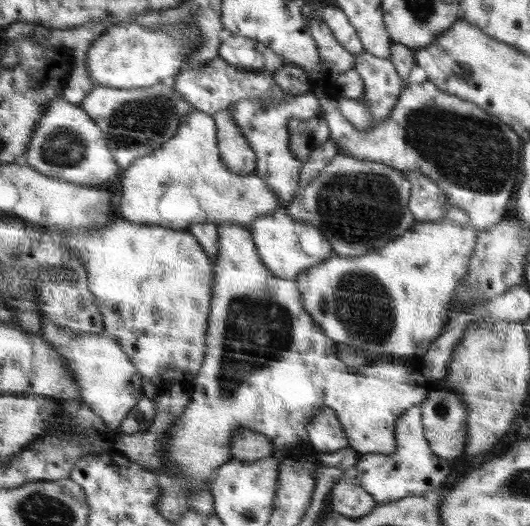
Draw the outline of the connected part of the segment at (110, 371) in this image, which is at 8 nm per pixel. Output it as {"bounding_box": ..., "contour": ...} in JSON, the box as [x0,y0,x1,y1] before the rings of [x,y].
{"bounding_box":[39,315,145,435],"contour":[[[45,315],[41,323],[42,329],[39,334],[43,338],[49,338],[54,348],[65,355],[67,365],[77,375],[78,386],[81,387],[81,402],[104,419],[111,435],[115,435],[127,413],[141,397],[145,396],[142,375],[138,367],[131,362],[122,345],[105,331],[79,335],[49,320]]]}

